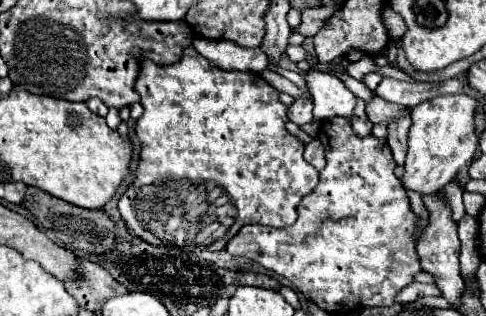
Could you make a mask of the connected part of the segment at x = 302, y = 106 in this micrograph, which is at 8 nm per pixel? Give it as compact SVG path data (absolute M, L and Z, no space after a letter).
M297 97L291 103L291 107L289 107L289 119L293 123L297 123L297 125L305 125L305 123L309 123L313 119L313 113L311 111L313 111L313 103L307 101L307 99Z

